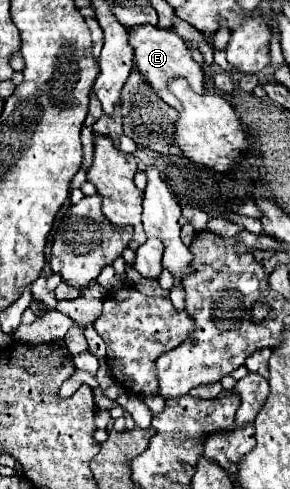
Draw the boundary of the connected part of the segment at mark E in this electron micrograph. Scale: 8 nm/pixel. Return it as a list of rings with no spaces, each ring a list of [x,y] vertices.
[[[136,25],[128,29],[128,39],[134,53],[134,67],[138,69],[138,73],[144,77],[144,81],[148,81],[154,89],[154,93],[168,103],[174,109],[180,109],[180,101],[166,89],[166,83],[170,77],[186,77],[190,87],[196,93],[204,93],[204,73],[202,67],[192,59],[184,39],[180,35],[176,35],[172,29],[158,29],[152,25]]]

